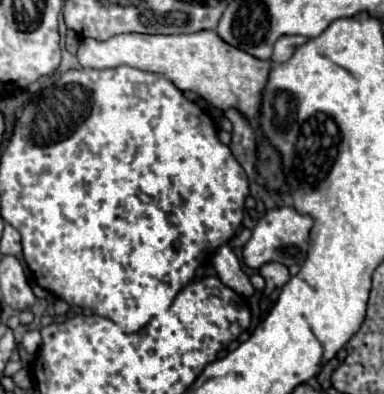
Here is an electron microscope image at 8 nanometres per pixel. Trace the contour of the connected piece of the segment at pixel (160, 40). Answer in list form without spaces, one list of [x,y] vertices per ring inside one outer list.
[[[198,31],[188,35],[144,35],[144,33],[120,33],[106,41],[82,39],[76,51],[76,59],[82,67],[108,69],[108,67],[136,67],[142,71],[154,71],[166,75],[178,89],[194,91],[214,107],[226,111],[230,107],[240,109],[248,119],[258,121],[260,91],[266,85],[270,63],[248,55],[222,41],[214,31]]]

